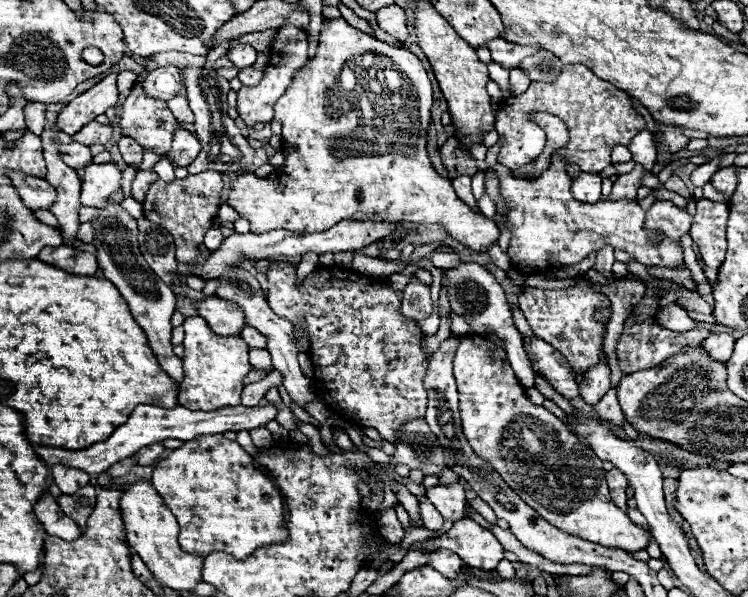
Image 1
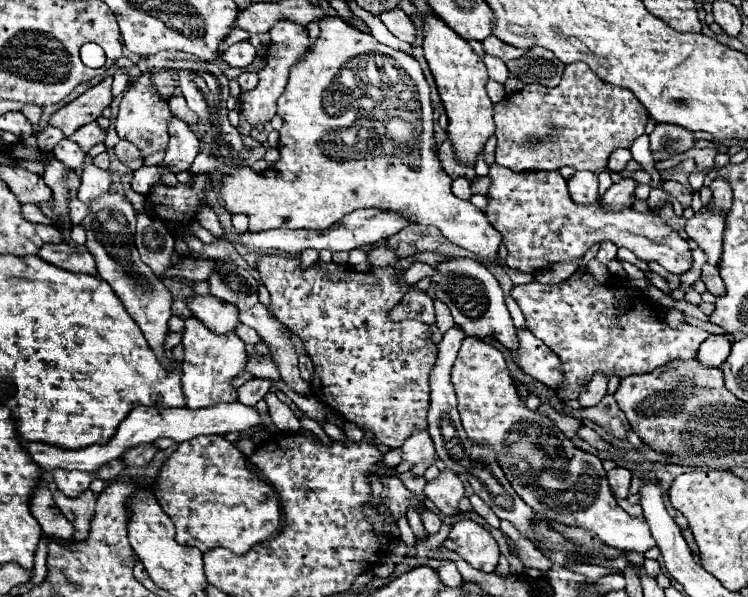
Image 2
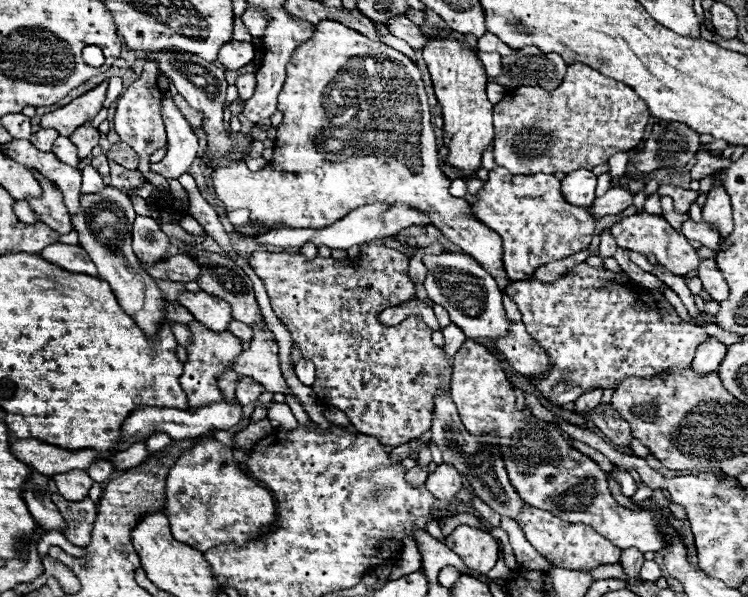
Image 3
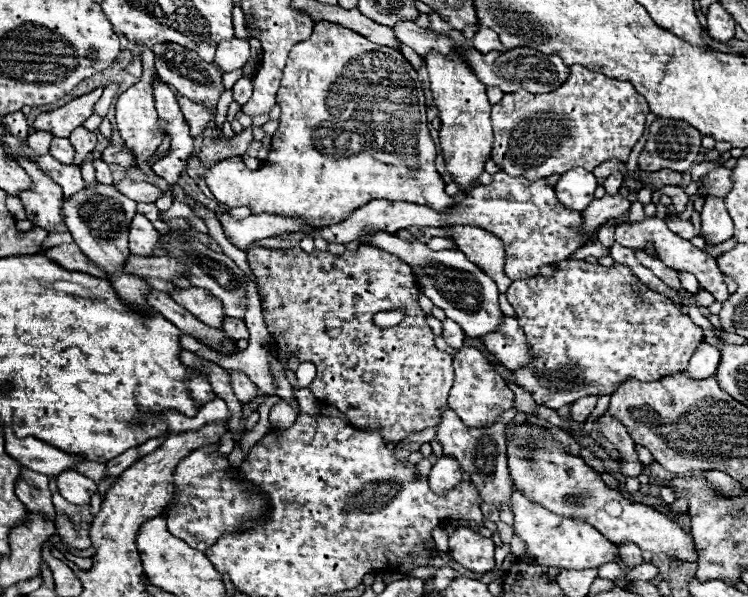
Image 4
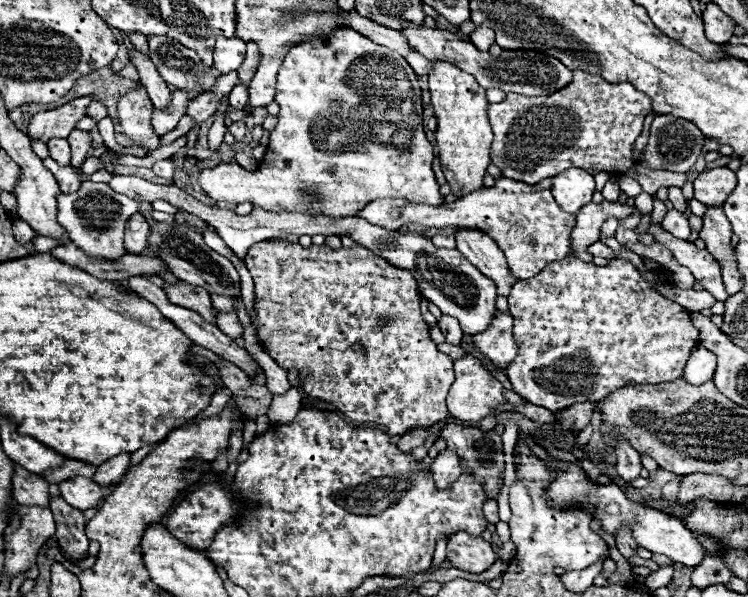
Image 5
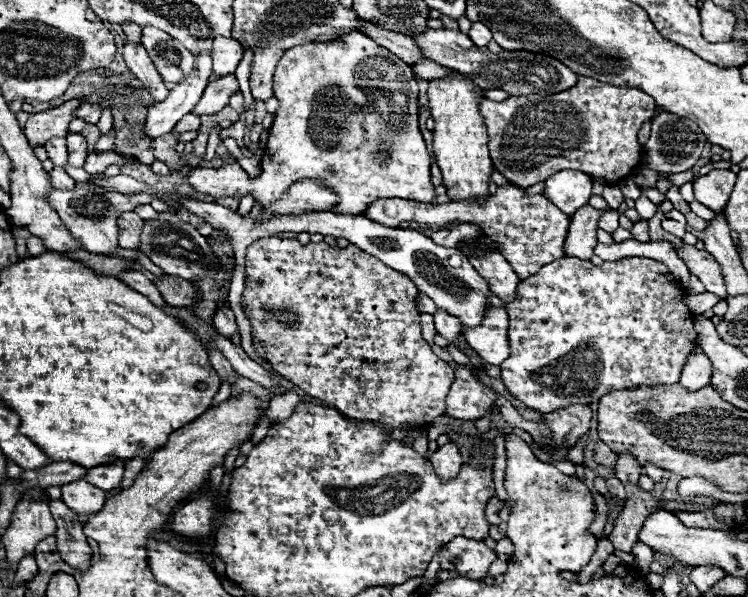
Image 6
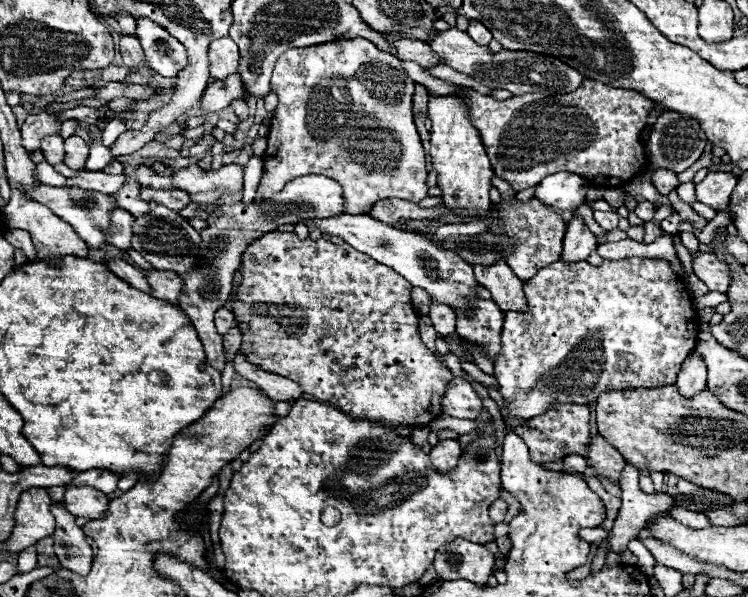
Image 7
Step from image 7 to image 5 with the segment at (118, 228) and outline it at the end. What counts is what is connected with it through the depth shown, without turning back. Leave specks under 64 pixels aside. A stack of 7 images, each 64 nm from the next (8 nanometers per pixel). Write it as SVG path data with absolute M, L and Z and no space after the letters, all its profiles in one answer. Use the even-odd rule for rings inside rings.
M136 212L134 216L130 216L130 220L126 222L126 232L124 232L124 248L128 252L144 252L146 250L146 234L148 234L148 222L146 218Z

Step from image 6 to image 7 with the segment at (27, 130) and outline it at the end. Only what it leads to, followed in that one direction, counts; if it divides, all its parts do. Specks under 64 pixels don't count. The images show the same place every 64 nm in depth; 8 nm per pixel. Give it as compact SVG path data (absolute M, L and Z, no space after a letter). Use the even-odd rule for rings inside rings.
M48 112L34 114L34 116L28 116L26 118L26 122L20 126L22 146L26 148L26 152L38 150L38 144L40 144L40 140L44 136L58 134L60 124L56 124L54 120L56 120L56 114L48 114Z

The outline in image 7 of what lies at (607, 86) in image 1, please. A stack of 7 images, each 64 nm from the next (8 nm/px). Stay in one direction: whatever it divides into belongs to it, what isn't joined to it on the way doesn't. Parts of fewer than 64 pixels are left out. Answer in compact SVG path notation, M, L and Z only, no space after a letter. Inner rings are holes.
M584 80L576 92L556 96L522 94L510 100L496 100L492 96L482 96L476 90L470 92L470 120L474 120L474 128L478 128L482 136L494 176L506 180L514 192L528 190L542 178L556 172L580 174L602 188L626 184L632 176L646 168L646 152L638 138L646 126L650 110L650 98L624 88L612 88L596 80Z

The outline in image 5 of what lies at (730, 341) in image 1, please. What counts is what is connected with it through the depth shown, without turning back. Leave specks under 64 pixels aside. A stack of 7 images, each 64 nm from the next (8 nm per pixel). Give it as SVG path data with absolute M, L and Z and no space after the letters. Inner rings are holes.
M698 346L688 358L682 378L688 384L704 384L706 380L712 380L714 368L716 368L716 356L710 350Z

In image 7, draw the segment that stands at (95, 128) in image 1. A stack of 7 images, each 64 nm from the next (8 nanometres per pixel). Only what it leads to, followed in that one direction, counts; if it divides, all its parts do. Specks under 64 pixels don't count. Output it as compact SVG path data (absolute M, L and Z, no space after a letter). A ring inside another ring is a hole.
M70 136L64 140L64 150L66 150L64 164L72 170L82 170L88 160L90 146L80 136Z

